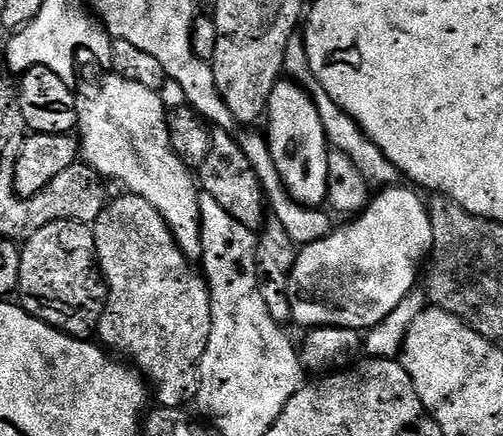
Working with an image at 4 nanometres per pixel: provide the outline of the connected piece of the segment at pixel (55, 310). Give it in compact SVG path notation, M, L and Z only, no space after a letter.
M84 221L47 223L35 235L25 239L20 250L16 296L21 308L68 337L85 339L96 334L109 298L109 286L97 263L92 228Z

